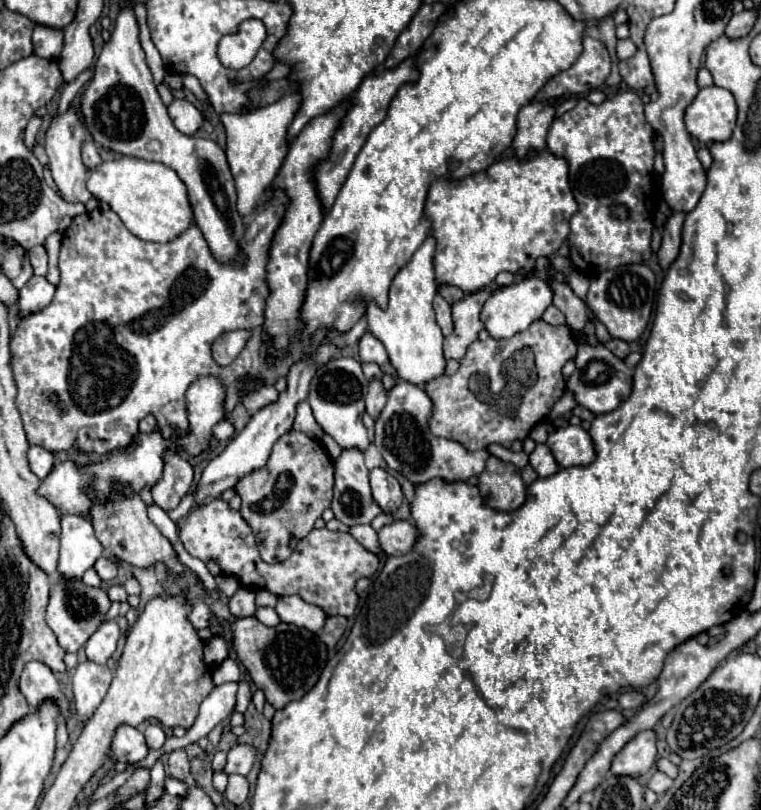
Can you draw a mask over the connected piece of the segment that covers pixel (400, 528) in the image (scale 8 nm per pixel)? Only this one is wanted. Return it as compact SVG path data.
M399 520L399 522L393 522L389 526L383 526L377 534L379 534L379 540L381 540L383 552L393 554L393 556L407 554L419 538L417 528L407 520Z

